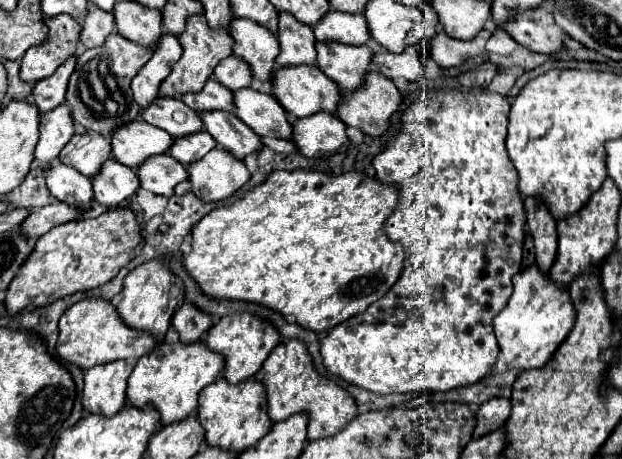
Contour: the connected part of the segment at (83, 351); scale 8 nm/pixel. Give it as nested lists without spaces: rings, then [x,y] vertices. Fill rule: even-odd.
[[[83,299],[71,305],[59,321],[59,341],[57,341],[59,357],[79,365],[83,371],[117,359],[135,361],[143,357],[147,351],[153,351],[155,347],[157,341],[155,337],[151,337],[151,333],[127,327],[119,317],[115,305],[105,299]]]

